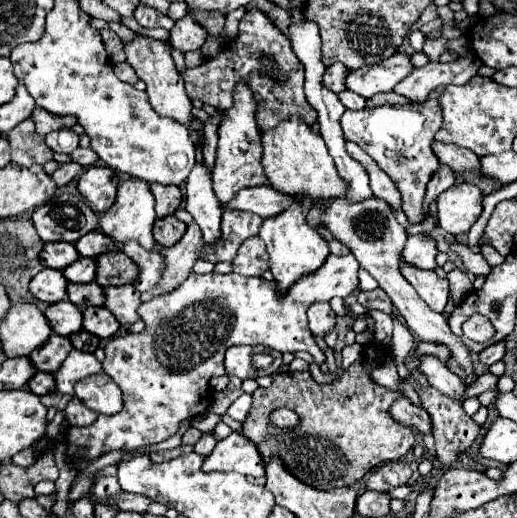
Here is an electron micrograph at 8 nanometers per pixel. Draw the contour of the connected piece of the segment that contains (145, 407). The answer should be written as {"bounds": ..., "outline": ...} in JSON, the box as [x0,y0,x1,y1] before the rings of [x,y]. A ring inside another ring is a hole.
{"bounds":[65,253,359,461],"outline":[[[329,253],[329,259],[325,259],[325,263],[323,263],[317,271],[313,271],[313,273],[309,273],[305,279],[299,279],[297,283],[293,283],[293,287],[289,287],[289,291],[285,291],[285,295],[277,295],[277,283],[275,283],[275,281],[265,281],[263,277],[243,277],[243,275],[237,275],[237,273],[227,273],[227,275],[217,275],[217,273],[195,275],[195,273],[191,273],[191,275],[187,277],[187,281],[185,281],[181,287],[177,287],[175,291],[171,291],[171,293],[167,293],[167,295],[161,295],[161,297],[157,297],[157,299],[153,299],[153,301],[147,301],[147,303],[141,303],[141,305],[139,305],[139,309],[137,309],[137,311],[139,311],[139,317],[145,321],[145,331],[143,331],[143,333],[137,333],[137,335],[133,335],[133,333],[115,335],[115,337],[111,337],[111,339],[107,341],[107,345],[105,345],[105,359],[103,359],[103,371],[119,385],[119,389],[121,389],[121,393],[123,393],[123,409],[121,409],[117,415],[97,417],[95,423],[91,423],[91,425],[87,425],[87,427],[67,427],[67,431],[65,431],[67,457],[69,457],[71,461],[77,459],[77,457],[79,457],[79,459],[97,459],[97,457],[101,457],[101,455],[105,455],[105,453],[109,453],[109,451],[133,451],[133,449],[141,449],[141,447],[147,447],[147,445],[161,443],[161,441],[165,441],[167,437],[175,435],[177,429],[179,429],[179,423],[181,423],[183,419],[193,419],[195,415],[201,415],[201,413],[207,411],[209,401],[211,401],[211,393],[207,393],[207,389],[209,389],[209,379],[226,374],[224,355],[225,351],[227,351],[229,347],[233,347],[233,345],[259,345],[259,343],[263,343],[263,345],[269,345],[271,349],[281,351],[281,353],[285,353],[285,351],[291,351],[291,353],[307,351],[309,355],[313,355],[315,363],[321,365],[321,363],[325,361],[325,355],[323,355],[323,351],[317,347],[317,343],[315,343],[315,339],[313,339],[313,333],[307,329],[307,315],[305,315],[305,311],[307,311],[307,307],[309,307],[311,303],[315,303],[315,301],[329,301],[329,299],[335,297],[335,295],[337,295],[337,297],[343,297],[343,299],[349,297],[349,295],[355,291],[357,283],[359,283],[359,279],[357,279],[357,259],[355,259],[353,255],[337,257],[337,255],[333,255],[333,253]]]}

